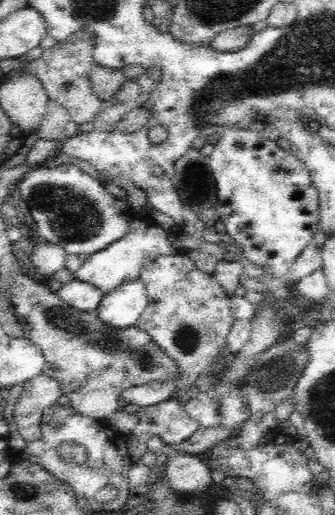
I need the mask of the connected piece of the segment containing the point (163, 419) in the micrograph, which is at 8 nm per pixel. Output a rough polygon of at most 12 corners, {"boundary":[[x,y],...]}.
{"boundary":[[174,397],[139,408],[125,436],[133,463],[158,435],[166,445],[185,441],[200,427]]}

